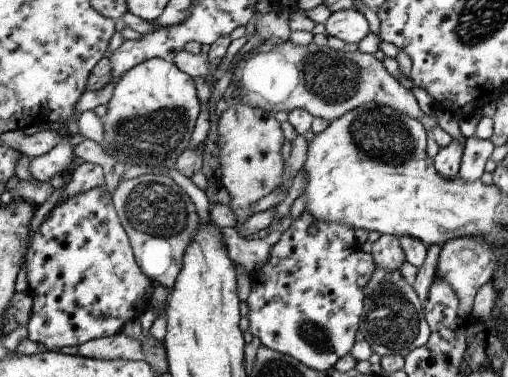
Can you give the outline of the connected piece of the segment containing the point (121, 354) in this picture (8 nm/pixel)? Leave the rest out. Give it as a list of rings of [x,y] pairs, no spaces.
[[[122,331],[111,338],[95,338],[79,346],[79,356],[98,360],[143,360],[141,339],[127,336]]]

